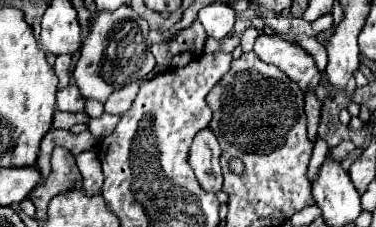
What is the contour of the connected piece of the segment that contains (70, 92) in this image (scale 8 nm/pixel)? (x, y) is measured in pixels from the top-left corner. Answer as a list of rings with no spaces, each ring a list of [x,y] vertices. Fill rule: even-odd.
[[[67,86],[57,92],[57,108],[63,112],[83,112],[85,110],[85,98],[79,94],[77,86]]]

